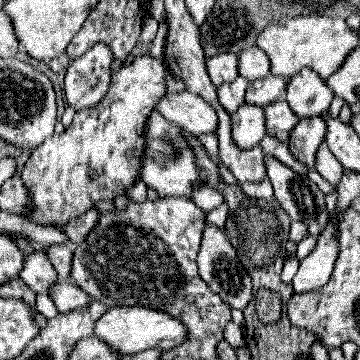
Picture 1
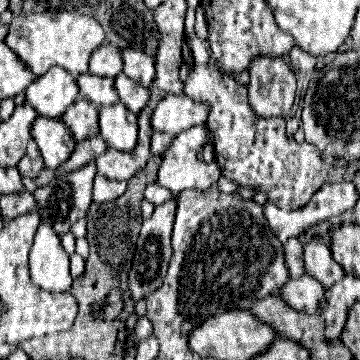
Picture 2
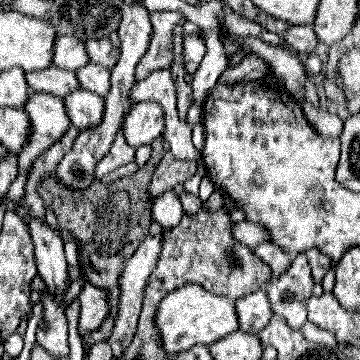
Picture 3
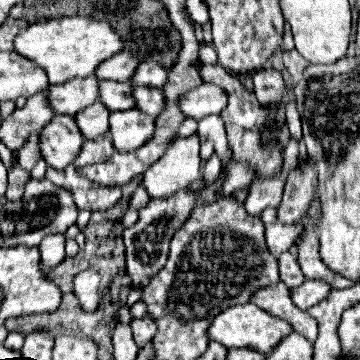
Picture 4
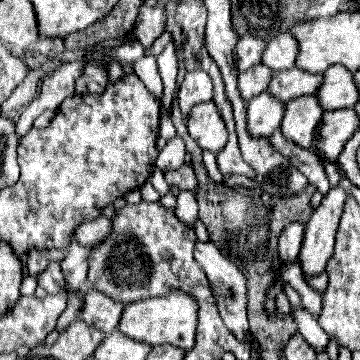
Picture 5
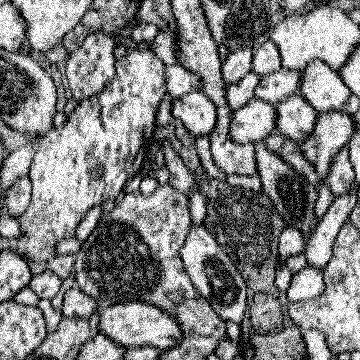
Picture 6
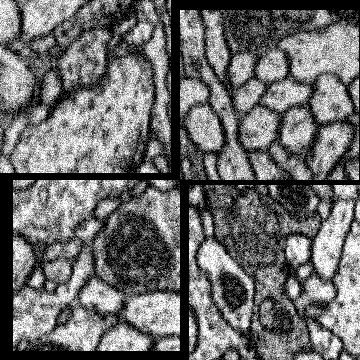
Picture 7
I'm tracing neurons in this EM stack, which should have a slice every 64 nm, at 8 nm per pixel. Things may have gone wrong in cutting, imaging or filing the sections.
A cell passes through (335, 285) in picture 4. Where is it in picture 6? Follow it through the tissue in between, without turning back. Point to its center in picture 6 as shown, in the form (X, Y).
(47, 285)

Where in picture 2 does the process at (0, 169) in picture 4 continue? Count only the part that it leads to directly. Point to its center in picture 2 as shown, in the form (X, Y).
(6, 180)

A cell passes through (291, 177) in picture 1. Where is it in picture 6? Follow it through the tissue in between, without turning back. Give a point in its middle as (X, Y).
(293, 197)

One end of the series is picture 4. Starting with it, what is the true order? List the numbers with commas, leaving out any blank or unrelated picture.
4, 2, 1, 6, 7, 5, 3

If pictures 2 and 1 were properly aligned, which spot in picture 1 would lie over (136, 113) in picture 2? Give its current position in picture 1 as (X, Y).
(224, 114)

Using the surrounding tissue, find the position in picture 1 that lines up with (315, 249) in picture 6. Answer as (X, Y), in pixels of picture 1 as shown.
(326, 239)

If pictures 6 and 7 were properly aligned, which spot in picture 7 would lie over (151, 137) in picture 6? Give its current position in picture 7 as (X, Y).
(147, 138)

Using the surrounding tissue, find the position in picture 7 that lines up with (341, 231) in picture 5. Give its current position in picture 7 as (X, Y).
(346, 249)

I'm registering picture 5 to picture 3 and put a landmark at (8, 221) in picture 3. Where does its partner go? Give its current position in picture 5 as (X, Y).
(356, 209)

